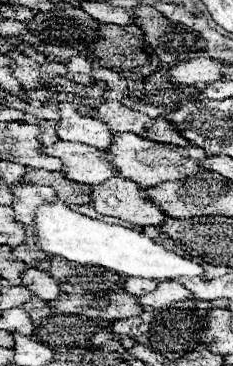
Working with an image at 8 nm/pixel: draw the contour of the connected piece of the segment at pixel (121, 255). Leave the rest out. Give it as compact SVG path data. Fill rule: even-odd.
M61 202L41 204L35 210L35 224L31 226L31 232L35 234L35 244L39 250L61 256L71 262L89 264L89 266L101 266L105 270L125 274L125 276L141 276L151 280L175 280L183 276L201 276L203 266L197 262L179 256L177 252L165 248L163 244L157 244L155 240L147 238L145 234L139 234L137 230L123 228L117 224L105 224L101 220L87 218L79 212L73 212L69 206Z

